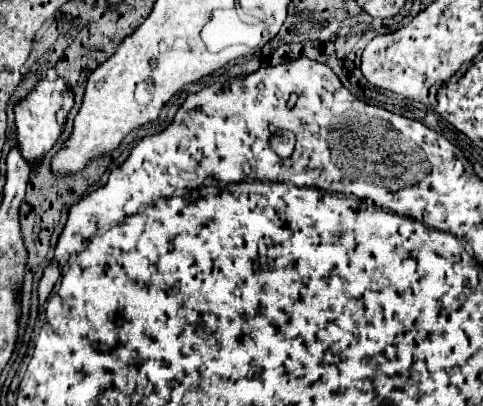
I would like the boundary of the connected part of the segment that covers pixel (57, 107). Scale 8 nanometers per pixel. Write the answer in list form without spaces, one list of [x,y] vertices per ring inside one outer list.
[[[64,80],[56,82],[40,82],[20,104],[14,106],[16,114],[16,138],[18,138],[18,150],[26,162],[30,162],[34,168],[42,162],[46,152],[56,144],[56,140],[62,134],[62,128],[66,124],[68,112],[72,110],[74,94],[68,88]]]

